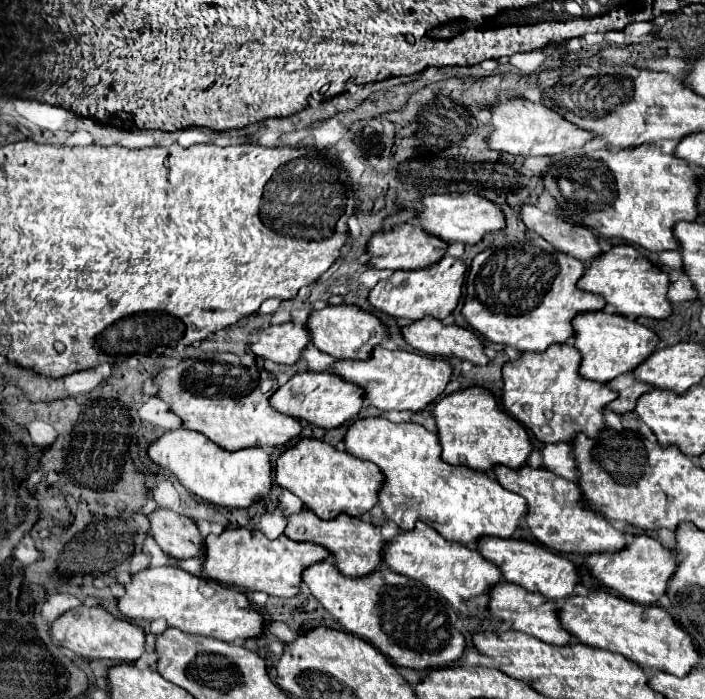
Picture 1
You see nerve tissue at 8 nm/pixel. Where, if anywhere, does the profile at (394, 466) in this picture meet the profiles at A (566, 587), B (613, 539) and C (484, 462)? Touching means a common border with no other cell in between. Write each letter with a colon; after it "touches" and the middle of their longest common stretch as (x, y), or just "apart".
A: touches (492, 536)
B: touches (513, 492)
C: touches (451, 462)

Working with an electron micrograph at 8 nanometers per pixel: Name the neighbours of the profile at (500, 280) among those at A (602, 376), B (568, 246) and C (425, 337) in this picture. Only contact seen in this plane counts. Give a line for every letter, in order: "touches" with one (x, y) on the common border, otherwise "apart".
A: touches (579, 312)
B: touches (559, 250)
C: touches (477, 334)

